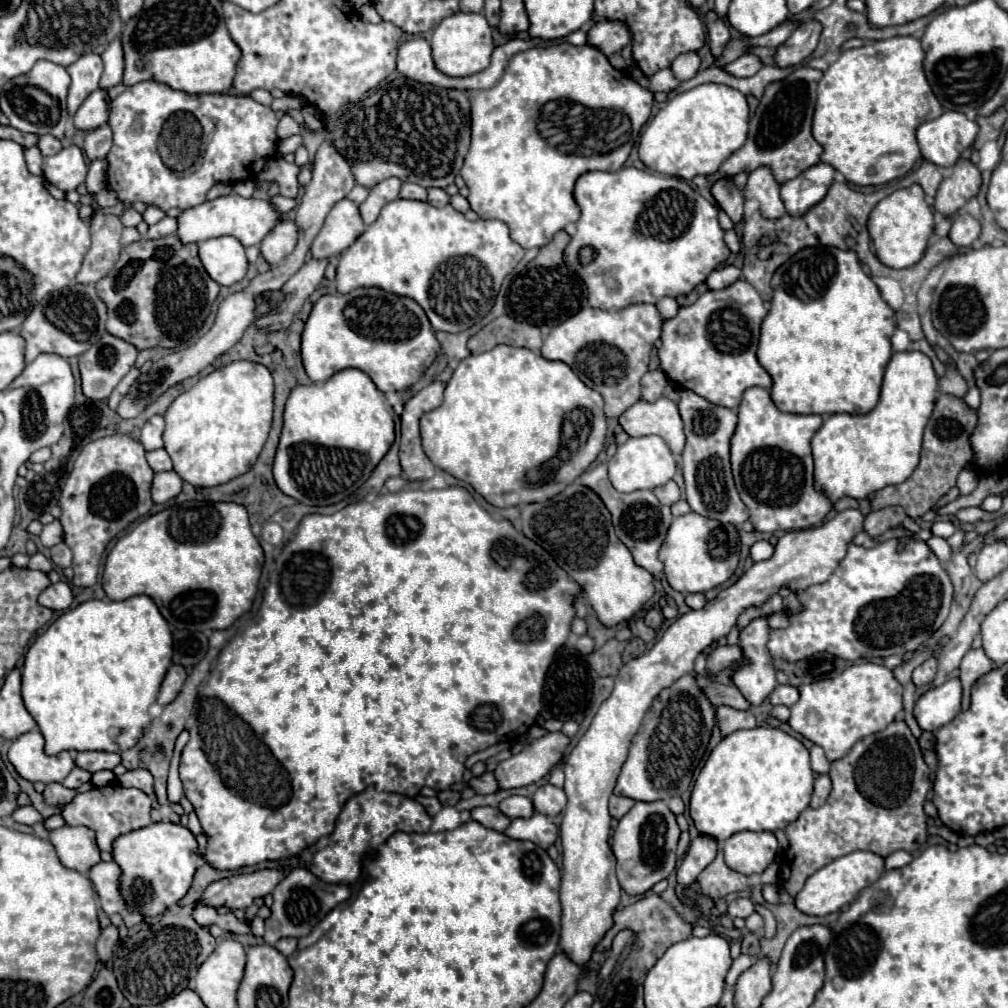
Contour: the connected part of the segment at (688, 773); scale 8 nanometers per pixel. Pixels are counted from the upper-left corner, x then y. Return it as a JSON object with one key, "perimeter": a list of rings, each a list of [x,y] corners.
{"perimeter":[[[683,675],[677,683],[673,683],[673,687],[661,691],[647,711],[641,729],[631,741],[629,757],[621,767],[615,793],[635,801],[669,801],[675,795],[683,795],[689,789],[693,771],[705,755],[713,727],[715,711],[703,695],[701,685],[693,675]]]}

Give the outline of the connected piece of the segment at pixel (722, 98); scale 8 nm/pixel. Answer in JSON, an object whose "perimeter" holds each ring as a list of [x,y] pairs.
{"perimeter":[[[699,85],[667,101],[659,113],[645,125],[639,141],[639,159],[647,169],[693,179],[697,175],[715,175],[719,167],[743,147],[747,139],[747,99],[737,89],[725,85]]]}

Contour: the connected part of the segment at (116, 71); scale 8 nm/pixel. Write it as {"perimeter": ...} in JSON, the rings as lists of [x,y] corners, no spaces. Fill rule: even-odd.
{"perimeter":[[[115,39],[113,43],[109,43],[109,47],[105,49],[105,53],[101,55],[103,59],[103,75],[101,75],[101,89],[111,89],[115,85],[121,83],[123,79],[123,51],[121,51],[121,41]]]}

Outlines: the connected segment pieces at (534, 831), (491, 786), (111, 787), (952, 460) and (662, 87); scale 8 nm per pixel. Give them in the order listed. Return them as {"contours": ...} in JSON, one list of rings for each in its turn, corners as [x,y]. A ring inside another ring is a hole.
{"contours":[[[[535,813],[529,819],[513,819],[503,833],[511,839],[533,841],[541,849],[551,847],[557,839],[557,827],[541,813]]],[[[483,773],[481,777],[473,777],[469,781],[469,785],[477,791],[477,793],[483,793],[483,795],[489,795],[489,793],[497,793],[499,791],[499,781],[495,779],[493,773]]],[[[109,783],[105,787],[93,787],[91,791],[77,793],[69,803],[61,807],[61,817],[67,825],[83,825],[95,833],[97,847],[101,851],[111,851],[111,843],[129,831],[151,825],[151,799],[139,789],[127,789],[119,783]]],[[[941,395],[935,403],[933,415],[925,427],[923,435],[923,449],[921,449],[921,459],[913,475],[899,483],[899,485],[889,485],[877,493],[877,497],[871,501],[873,509],[881,509],[887,505],[901,505],[905,507],[905,513],[911,519],[917,519],[925,515],[935,501],[939,501],[949,489],[953,489],[953,483],[959,475],[959,471],[973,461],[973,451],[969,447],[969,435],[977,423],[977,413],[967,409],[963,399],[951,397],[951,395]]],[[[661,69],[661,71],[657,71],[653,77],[649,77],[649,81],[651,81],[651,91],[665,91],[665,93],[677,89],[679,83],[681,83],[681,81],[673,75],[671,69]]]]}

